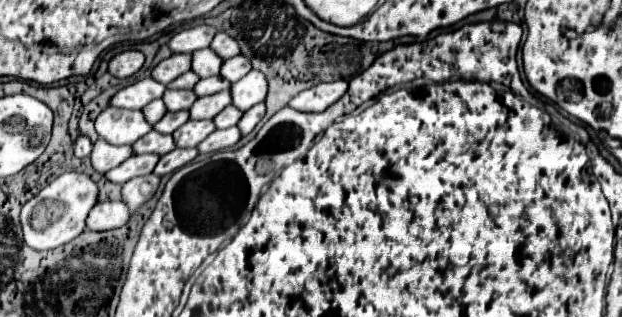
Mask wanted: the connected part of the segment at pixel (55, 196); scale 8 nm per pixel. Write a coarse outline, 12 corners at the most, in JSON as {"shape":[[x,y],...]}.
{"shape":[[64,173],[22,205],[24,243],[66,245],[98,197],[84,173]]}

